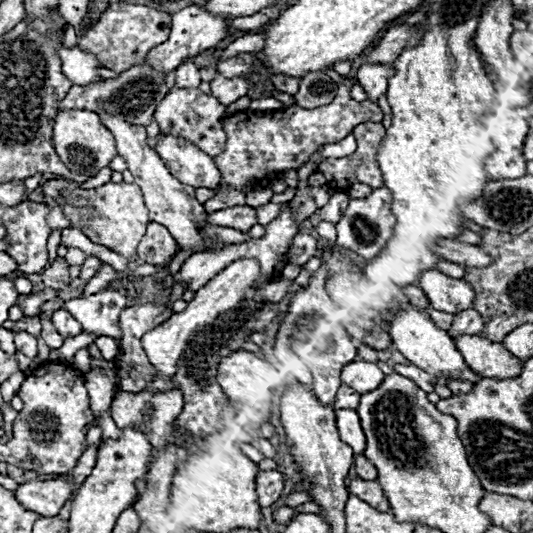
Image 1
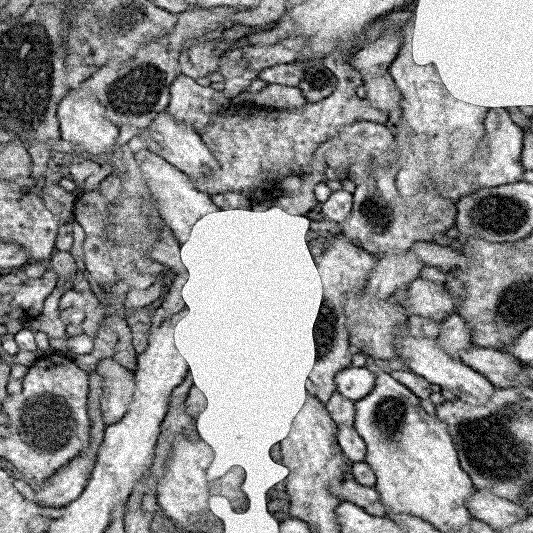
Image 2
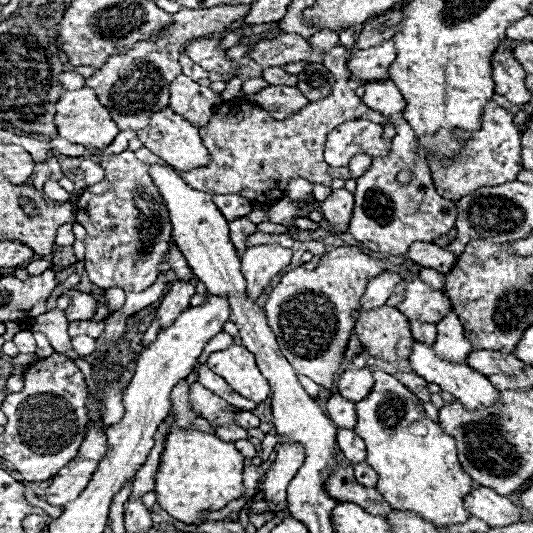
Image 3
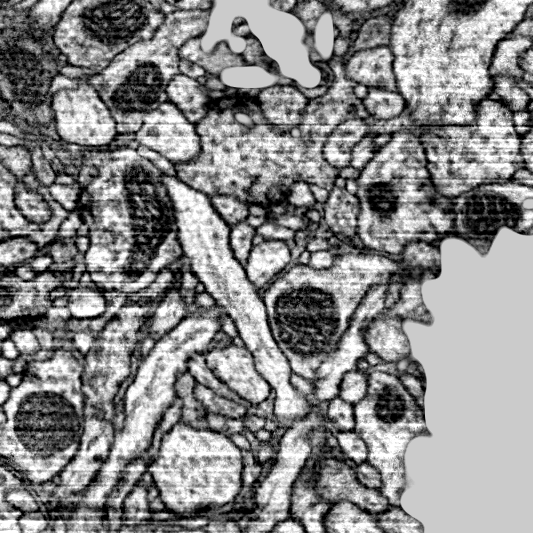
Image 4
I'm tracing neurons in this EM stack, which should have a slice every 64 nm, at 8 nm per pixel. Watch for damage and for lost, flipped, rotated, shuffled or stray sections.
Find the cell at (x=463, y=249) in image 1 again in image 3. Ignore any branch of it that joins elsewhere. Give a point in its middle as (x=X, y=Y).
(x=430, y=255)

